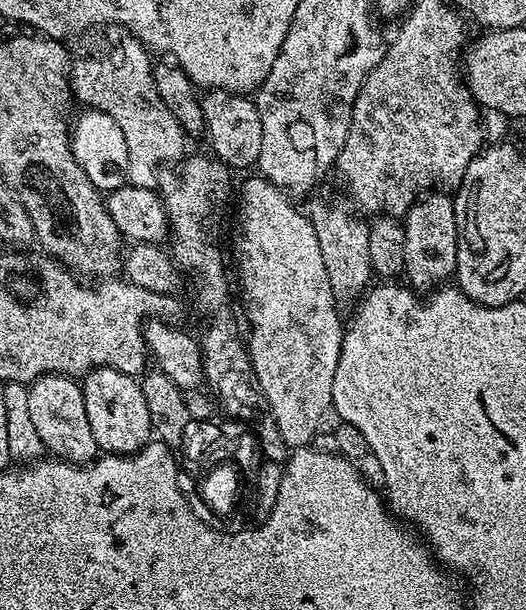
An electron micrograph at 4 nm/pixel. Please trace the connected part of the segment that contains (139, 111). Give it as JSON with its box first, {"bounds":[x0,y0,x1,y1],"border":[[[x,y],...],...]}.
{"bounds":[70,38,188,190],"border":[[[123,38],[123,42],[111,48],[110,54],[82,58],[79,62],[77,59],[70,68],[70,89],[83,107],[107,113],[120,124],[128,144],[129,185],[152,190],[159,185],[162,166],[177,163],[187,153],[188,135],[180,128],[176,116],[168,112],[164,100],[160,100],[160,92],[156,92],[151,51],[137,38]]]}

